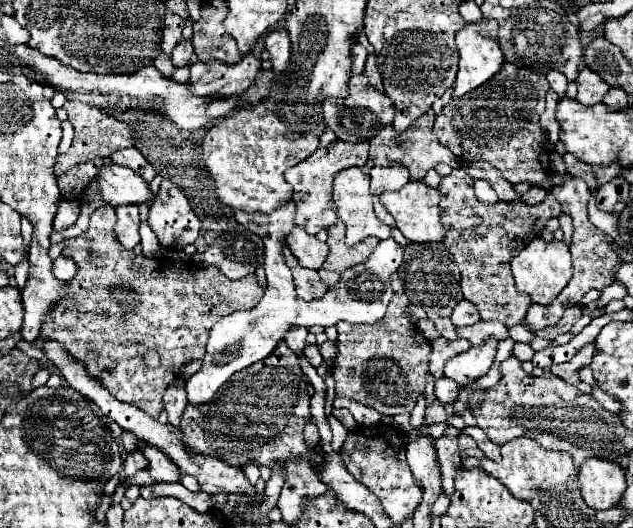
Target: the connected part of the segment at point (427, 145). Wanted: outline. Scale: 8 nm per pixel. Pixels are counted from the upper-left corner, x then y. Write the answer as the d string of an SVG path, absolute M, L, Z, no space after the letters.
M427 110L427 114L425 114L423 118L419 118L419 120L417 120L407 132L403 132L403 134L397 134L395 128L393 128L393 124L389 124L387 128L381 128L381 132L371 140L371 154L369 154L369 158L371 158L377 166L393 166L393 164L405 166L405 168L409 170L409 174L411 174L411 180L423 180L425 174L427 174L427 170L435 168L439 162L445 162L445 164L449 164L451 168L457 168L459 162L455 160L453 152L451 152L447 146L443 146L443 144L435 138L435 134L433 134L433 118L435 118L433 110Z

